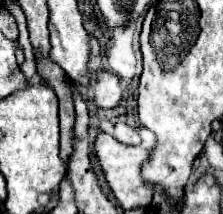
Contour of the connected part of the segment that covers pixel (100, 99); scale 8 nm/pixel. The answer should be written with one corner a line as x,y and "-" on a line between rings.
106,70
92,72
90,88
94,90
94,104
98,108
114,108
122,98
122,86
118,76

